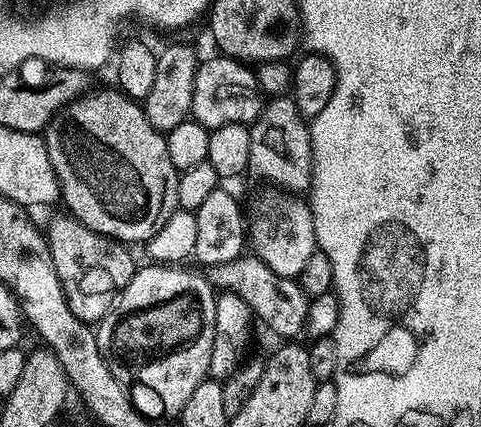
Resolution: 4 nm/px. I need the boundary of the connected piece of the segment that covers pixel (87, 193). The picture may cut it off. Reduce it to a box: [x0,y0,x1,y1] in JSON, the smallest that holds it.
[45,88,181,244]

